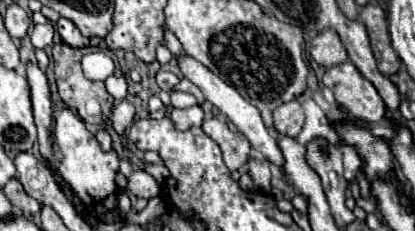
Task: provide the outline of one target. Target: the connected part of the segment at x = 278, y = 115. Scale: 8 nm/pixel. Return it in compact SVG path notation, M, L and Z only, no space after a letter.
M297 100L281 104L273 112L275 130L279 134L283 134L283 136L293 136L295 138L301 132L303 122L305 122L305 114L303 114L303 108L301 108L301 104Z

